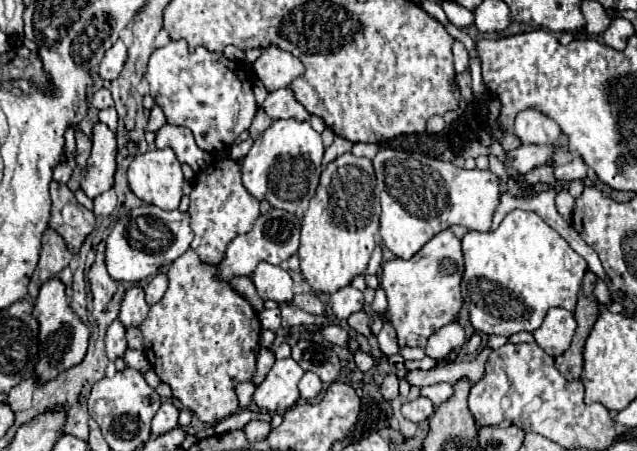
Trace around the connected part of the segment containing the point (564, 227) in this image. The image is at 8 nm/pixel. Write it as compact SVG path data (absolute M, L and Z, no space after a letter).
M549 187L547 191L541 191L541 193L537 193L537 195L533 195L533 197L529 197L529 199L515 199L515 197L511 197L509 193L503 193L501 203L499 203L499 209L495 211L493 229L499 227L499 223L503 221L503 217L505 217L509 211L513 211L513 209L535 211L535 213L541 215L557 233L561 233L561 237L571 245L573 251L577 251L577 253L587 261L589 271L593 271L595 275L599 275L599 279L601 279L605 285L609 285L609 283L611 283L611 281L609 281L609 275L605 273L605 269L603 269L603 265L601 265L597 253L575 233L575 229L571 227L571 223L565 221L565 219L557 213L557 209L555 209L555 195L557 195L557 191L555 191L553 187Z

